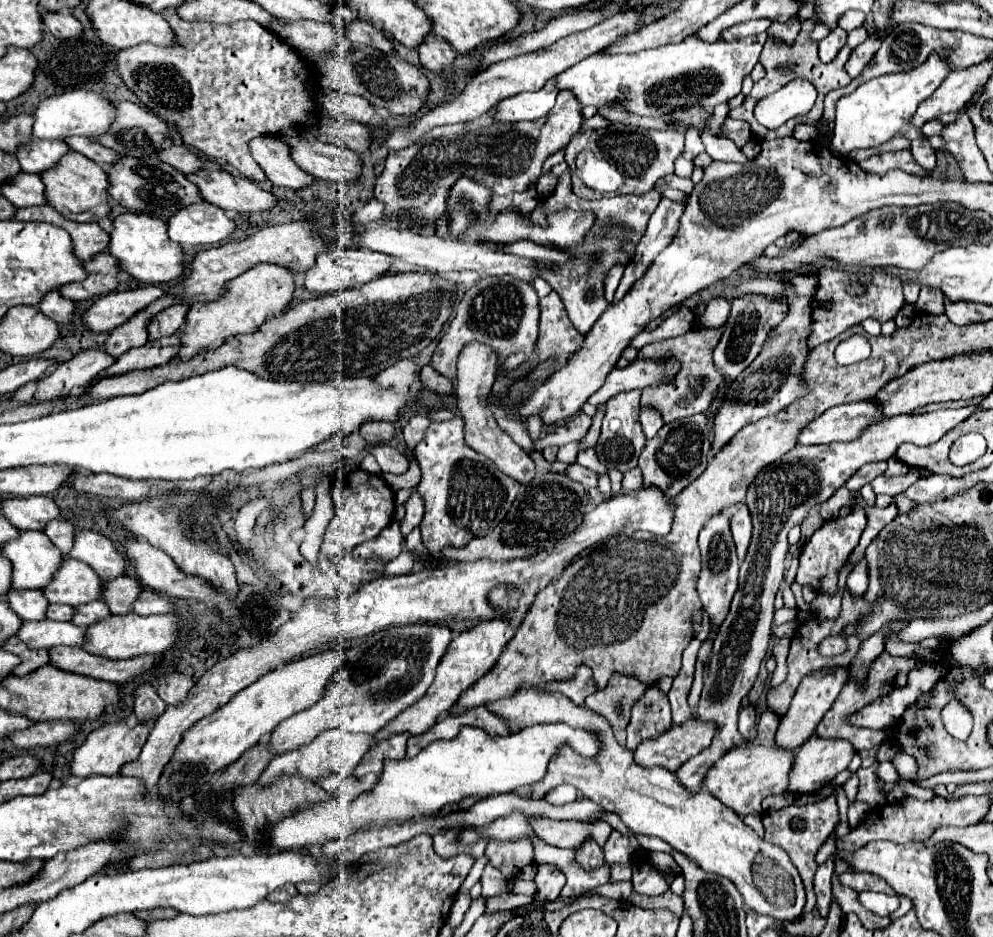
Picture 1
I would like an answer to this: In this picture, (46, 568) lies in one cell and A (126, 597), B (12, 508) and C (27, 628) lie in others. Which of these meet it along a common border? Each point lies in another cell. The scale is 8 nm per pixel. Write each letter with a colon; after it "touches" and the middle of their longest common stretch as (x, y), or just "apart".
A: apart
B: touches (32, 530)
C: apart

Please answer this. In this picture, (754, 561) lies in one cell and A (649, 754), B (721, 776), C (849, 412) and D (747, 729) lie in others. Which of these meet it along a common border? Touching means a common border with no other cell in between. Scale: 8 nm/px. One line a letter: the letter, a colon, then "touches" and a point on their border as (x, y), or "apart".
A: touches (702, 749)
B: touches (717, 760)
C: touches (840, 441)
D: touches (737, 722)

